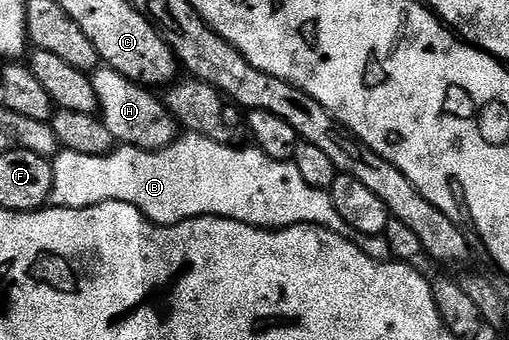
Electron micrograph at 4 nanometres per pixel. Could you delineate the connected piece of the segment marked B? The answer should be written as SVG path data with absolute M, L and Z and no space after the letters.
M187 133L176 138L169 146L161 148L160 151L142 151L140 147L126 145L116 146L108 155L86 155L60 150L51 159L51 168L53 169L53 189L49 203L52 207L85 209L93 205L117 201L125 205L133 205L146 219L160 225L183 223L187 219L204 217L235 219L239 223L249 224L250 227L264 229L282 229L293 227L296 223L308 223L314 227L329 229L342 239L353 240L365 254L373 257L373 261L386 263L392 258L386 234L355 233L354 229L337 213L331 200L330 190L322 191L309 185L309 181L301 177L301 172L294 161L289 163L277 161L254 145L226 147L212 139Z

